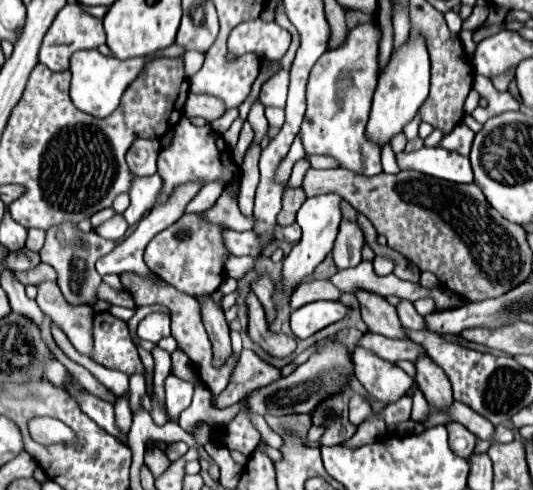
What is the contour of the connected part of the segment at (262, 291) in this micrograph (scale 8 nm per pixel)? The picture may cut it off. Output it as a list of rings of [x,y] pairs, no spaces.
[[[258,276],[252,288],[254,288],[254,294],[258,296],[258,300],[262,302],[264,310],[266,310],[268,322],[272,322],[274,316],[276,316],[276,312],[274,312],[274,304],[272,304],[272,290],[274,290],[274,286],[272,286],[270,278],[268,276]]]

